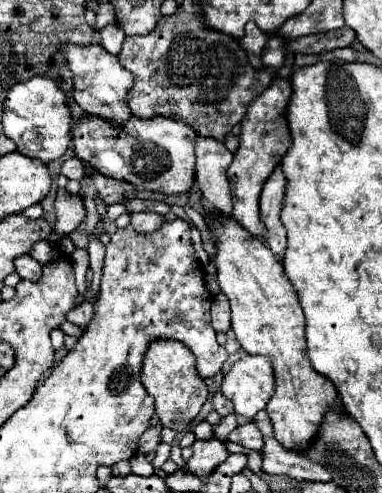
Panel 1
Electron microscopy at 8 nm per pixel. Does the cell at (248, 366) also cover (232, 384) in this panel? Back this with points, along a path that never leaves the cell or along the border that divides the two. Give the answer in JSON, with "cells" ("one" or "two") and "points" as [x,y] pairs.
{"cells":"one","points":[[232,380]]}

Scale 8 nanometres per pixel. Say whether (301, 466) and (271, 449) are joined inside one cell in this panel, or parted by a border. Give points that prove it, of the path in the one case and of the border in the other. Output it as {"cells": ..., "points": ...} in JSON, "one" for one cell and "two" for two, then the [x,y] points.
{"cells":"one","points":[[286,459]]}

